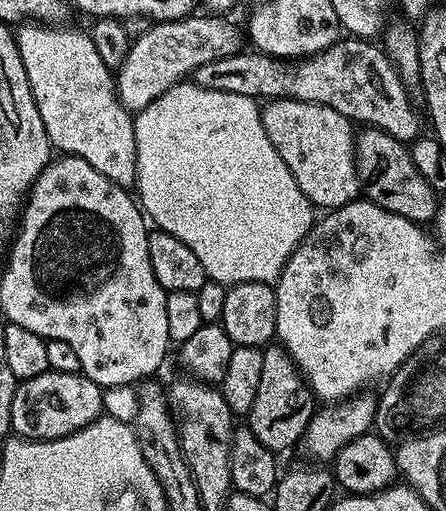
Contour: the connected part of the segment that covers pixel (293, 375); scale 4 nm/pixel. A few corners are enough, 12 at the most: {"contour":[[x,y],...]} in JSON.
{"contour":[[282,346],[263,351],[245,416],[276,453],[303,438],[317,407]]}

